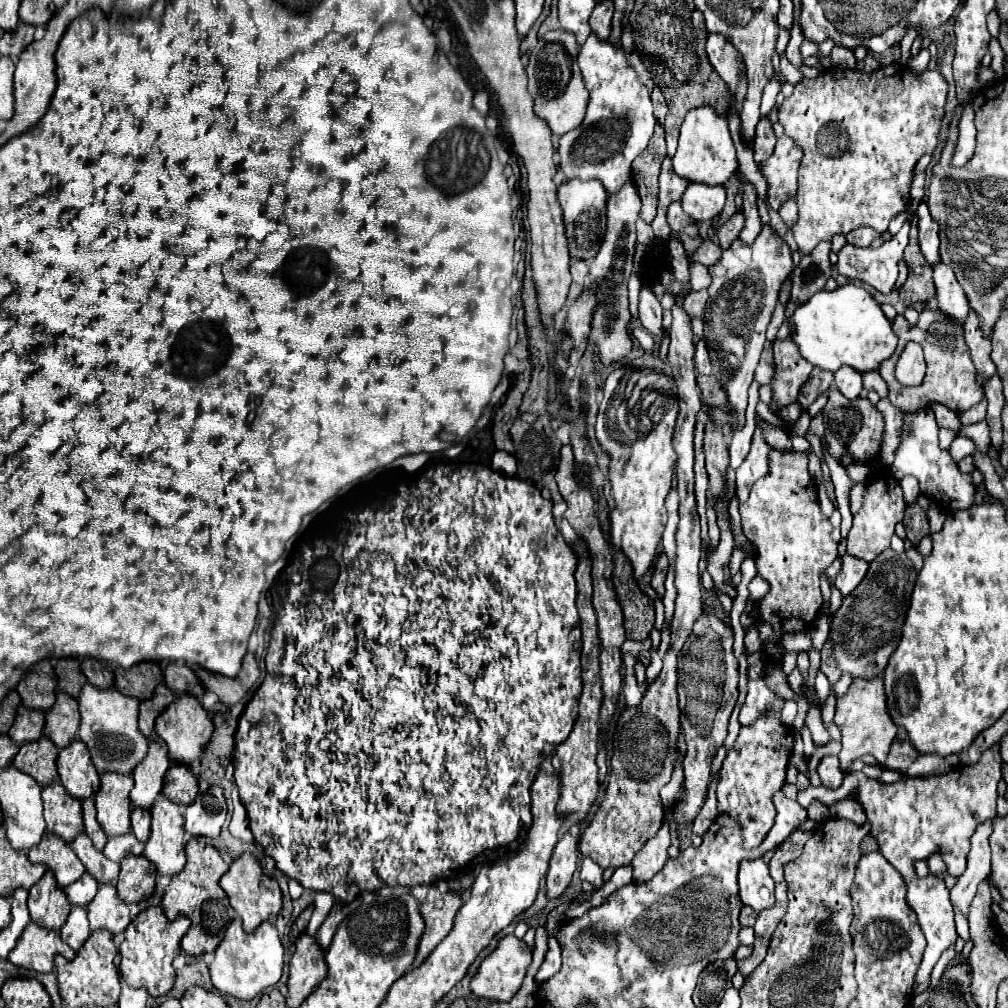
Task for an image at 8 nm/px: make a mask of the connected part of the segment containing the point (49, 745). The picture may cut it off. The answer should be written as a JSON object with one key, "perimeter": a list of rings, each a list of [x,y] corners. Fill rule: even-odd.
{"perimeter":[[[47,737],[21,745],[19,753],[13,759],[13,765],[31,775],[37,783],[49,785],[49,781],[59,781],[57,775],[57,753],[59,749]]]}

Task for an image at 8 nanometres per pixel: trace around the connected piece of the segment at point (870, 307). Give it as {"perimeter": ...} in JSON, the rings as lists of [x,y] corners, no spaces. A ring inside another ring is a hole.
{"perimeter":[[[843,285],[835,291],[819,291],[805,305],[797,307],[789,319],[791,339],[797,343],[801,355],[815,367],[835,373],[835,385],[847,399],[857,399],[863,391],[861,373],[877,371],[885,359],[897,349],[897,335],[889,319],[883,315],[879,303],[861,287]]]}

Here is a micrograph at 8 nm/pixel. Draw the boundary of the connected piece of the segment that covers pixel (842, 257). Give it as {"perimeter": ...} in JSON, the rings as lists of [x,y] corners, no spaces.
{"perimeter":[[[913,215],[905,221],[901,231],[891,241],[885,241],[877,249],[871,247],[859,249],[853,245],[845,245],[839,251],[839,261],[837,261],[839,273],[851,279],[861,279],[883,295],[891,293],[897,281],[897,263],[903,257],[903,249],[909,241],[911,221]]]}

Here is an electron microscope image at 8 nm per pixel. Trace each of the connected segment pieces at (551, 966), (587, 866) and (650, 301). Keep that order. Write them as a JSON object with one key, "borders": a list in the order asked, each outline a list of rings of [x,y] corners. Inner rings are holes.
{"borders":[[[[551,935],[551,937],[549,937],[549,949],[547,949],[545,961],[543,961],[541,969],[539,969],[537,975],[535,975],[535,981],[537,981],[537,983],[543,983],[543,981],[547,981],[549,977],[553,977],[559,969],[561,969],[561,947],[559,947],[557,937]]],[[[583,859],[581,865],[581,881],[589,881],[595,889],[599,889],[603,885],[603,869],[599,869],[599,865],[595,865],[591,859]]],[[[641,287],[639,294],[639,321],[641,325],[655,337],[663,337],[663,325],[661,325],[661,303],[655,295],[649,293],[647,287]]]]}

